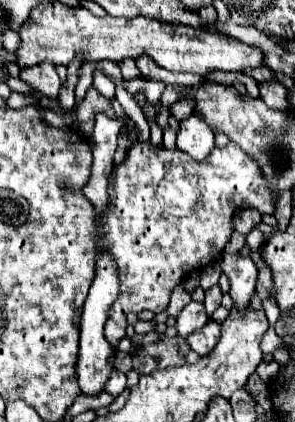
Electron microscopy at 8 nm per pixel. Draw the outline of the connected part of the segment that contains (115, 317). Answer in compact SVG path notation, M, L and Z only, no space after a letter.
M136 141L130 147L130 155L112 169L108 193L110 205L100 219L100 233L104 235L104 245L110 249L120 269L120 297L112 305L105 325L105 337L112 347L116 347L126 335L128 313L160 313L168 305L170 293L188 271L202 269L222 255L224 245L234 231L232 215L236 209L246 205L260 213L274 211L274 195L260 171L260 165L234 143L228 143L224 149L214 147L210 157L204 163L198 163L182 151L166 151L164 147L156 149L150 143Z

